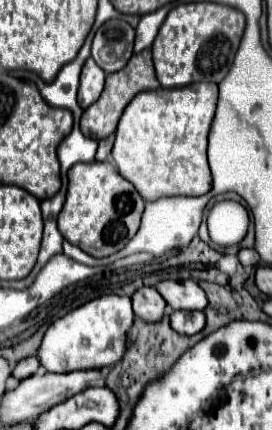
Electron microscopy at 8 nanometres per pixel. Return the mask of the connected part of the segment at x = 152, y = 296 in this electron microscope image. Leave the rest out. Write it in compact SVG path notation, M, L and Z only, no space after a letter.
M143 286L139 288L133 296L133 312L135 316L143 318L145 322L159 322L165 314L165 306L167 302L163 300L163 296L151 288L151 286Z

